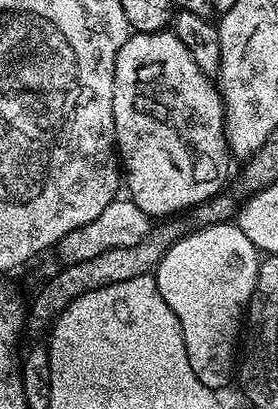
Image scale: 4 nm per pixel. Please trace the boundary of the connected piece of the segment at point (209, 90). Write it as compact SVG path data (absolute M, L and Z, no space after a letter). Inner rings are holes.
M171 30L129 34L126 45L122 45L122 49L118 49L118 61L114 65L112 112L114 113L118 159L122 164L123 174L126 176L126 191L128 187L127 194L134 201L134 205L138 205L138 209L142 209L142 213L153 217L172 217L177 213L187 212L202 201L219 195L225 190L224 182L228 179L230 152L228 138L224 135L224 101L220 98L220 88L210 76L198 67L197 62L190 55L190 50L186 49L182 41Z

